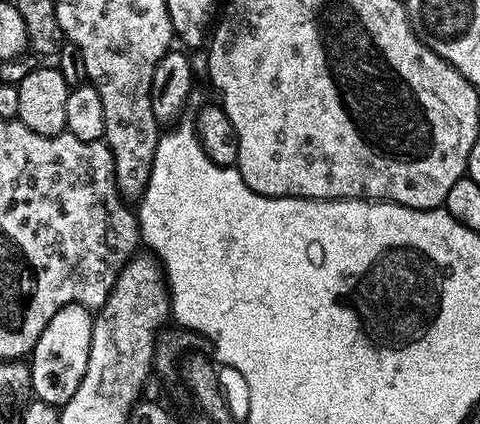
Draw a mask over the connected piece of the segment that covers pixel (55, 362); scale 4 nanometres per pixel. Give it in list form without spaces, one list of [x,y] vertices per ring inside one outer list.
[[[71,302],[58,308],[58,312],[50,316],[50,324],[42,328],[42,336],[38,336],[30,355],[32,394],[39,401],[59,408],[68,403],[74,392],[78,392],[78,384],[82,384],[82,376],[86,376],[86,364],[90,360],[93,317],[93,311]]]

